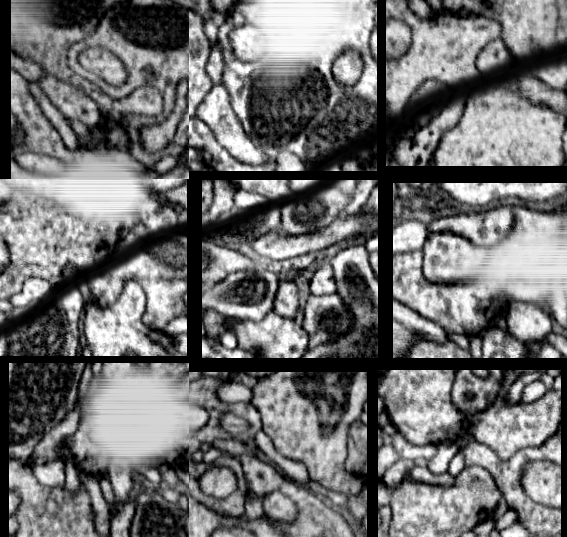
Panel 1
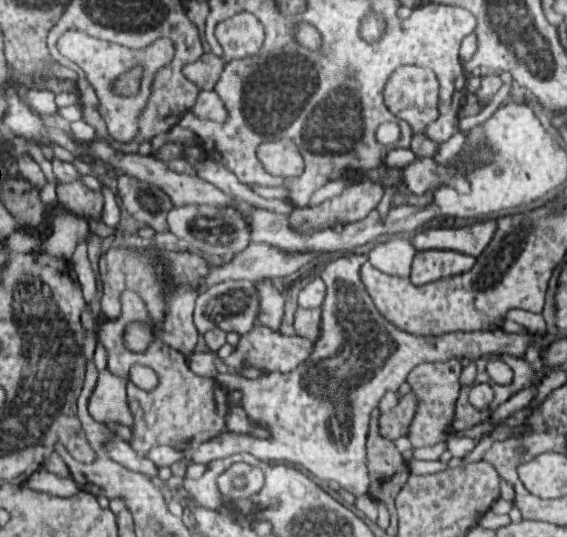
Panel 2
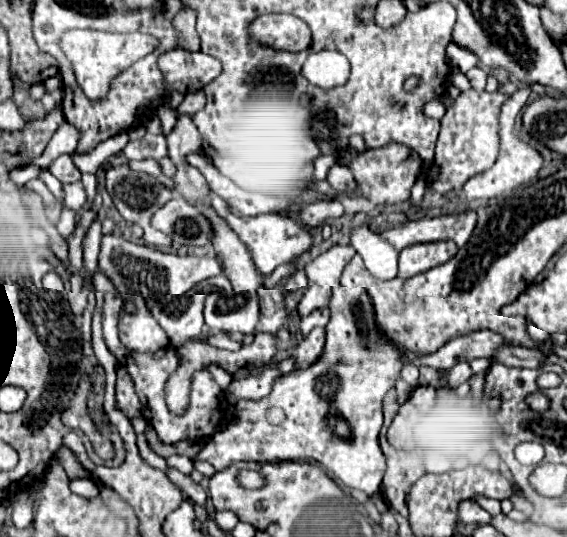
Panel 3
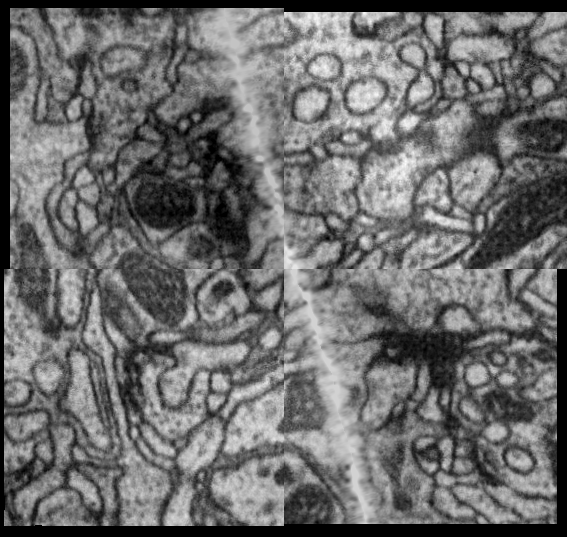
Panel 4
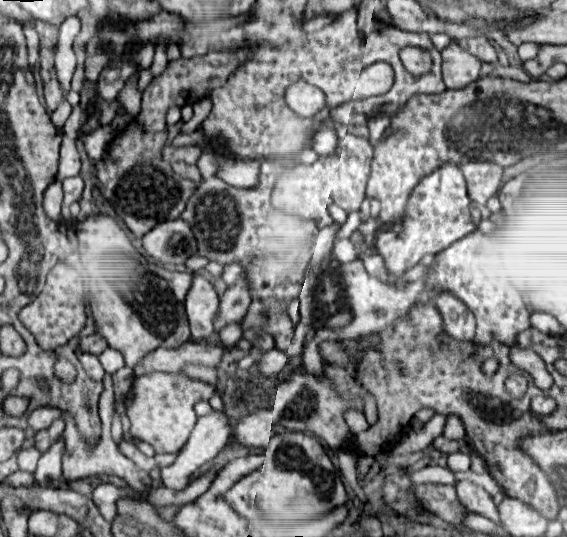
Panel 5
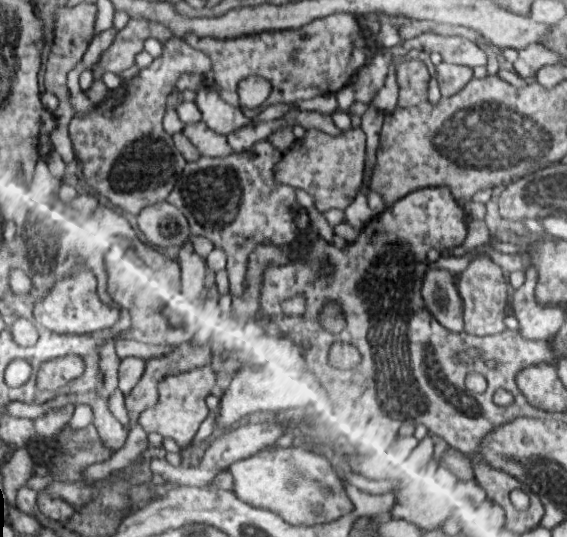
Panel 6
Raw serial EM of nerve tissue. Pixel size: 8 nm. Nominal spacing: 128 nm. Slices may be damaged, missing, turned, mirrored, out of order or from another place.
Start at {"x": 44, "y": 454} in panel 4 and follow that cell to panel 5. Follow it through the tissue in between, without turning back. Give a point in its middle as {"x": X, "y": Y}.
{"x": 28, "y": 460}

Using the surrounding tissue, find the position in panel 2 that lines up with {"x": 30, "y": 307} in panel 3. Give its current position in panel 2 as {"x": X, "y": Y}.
{"x": 18, "y": 306}

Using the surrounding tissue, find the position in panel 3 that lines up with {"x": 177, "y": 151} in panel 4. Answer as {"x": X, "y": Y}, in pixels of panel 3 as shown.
{"x": 153, "y": 132}

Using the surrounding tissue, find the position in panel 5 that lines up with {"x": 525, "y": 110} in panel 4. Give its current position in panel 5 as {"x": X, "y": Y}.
{"x": 531, "y": 95}

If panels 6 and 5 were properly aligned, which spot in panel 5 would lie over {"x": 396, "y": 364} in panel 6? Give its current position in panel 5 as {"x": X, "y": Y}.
{"x": 406, "y": 356}

